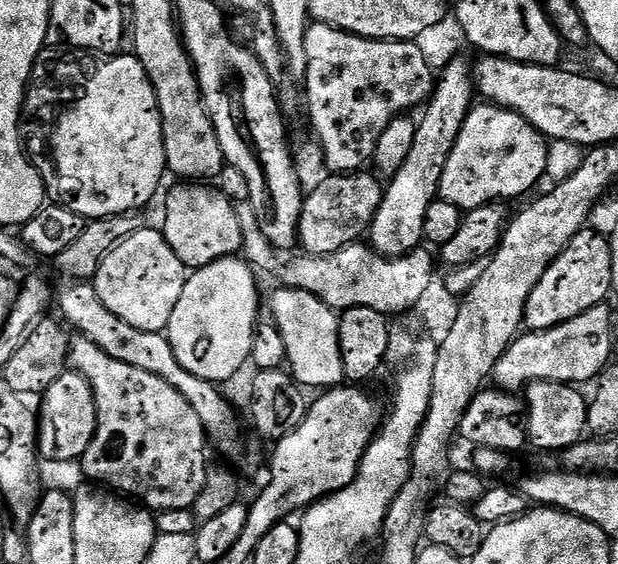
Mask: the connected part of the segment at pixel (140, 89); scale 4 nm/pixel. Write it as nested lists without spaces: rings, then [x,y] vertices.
[[[45,48],[40,51],[36,63],[32,69],[32,77],[28,80],[28,88],[22,111],[22,130],[26,138],[26,150],[30,155],[30,161],[36,171],[42,176],[47,197],[55,205],[70,208],[78,216],[85,220],[93,218],[113,218],[119,214],[131,214],[140,212],[140,209],[155,196],[160,190],[160,181],[166,178],[164,164],[164,137],[162,136],[162,120],[158,100],[154,96],[154,88],[142,68],[142,64],[131,53],[117,53],[115,56],[96,57],[88,52],[68,52],[72,54],[59,54],[56,50]]]

